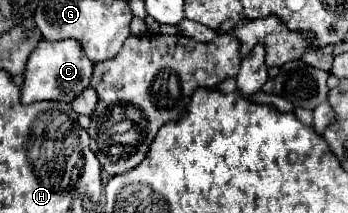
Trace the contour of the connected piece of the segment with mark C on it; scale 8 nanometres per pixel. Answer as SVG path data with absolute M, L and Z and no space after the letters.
M42 40L38 48L30 54L26 70L24 70L24 86L22 86L22 104L32 104L40 100L60 100L72 102L82 90L90 86L90 78L94 72L94 64L86 54L82 54L82 46L74 40L50 42Z

